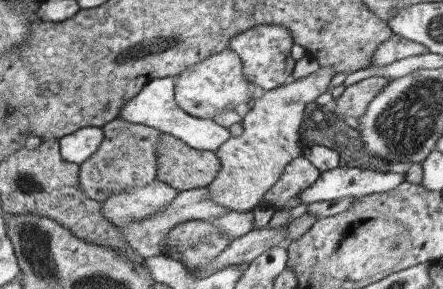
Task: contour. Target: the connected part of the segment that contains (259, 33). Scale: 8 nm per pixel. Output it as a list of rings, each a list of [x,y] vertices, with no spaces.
[[[253,26],[248,30],[243,30],[242,34],[230,38],[230,49],[242,61],[245,79],[262,91],[269,91],[286,83],[291,77],[294,65],[290,56],[292,40],[291,32],[285,26]]]

